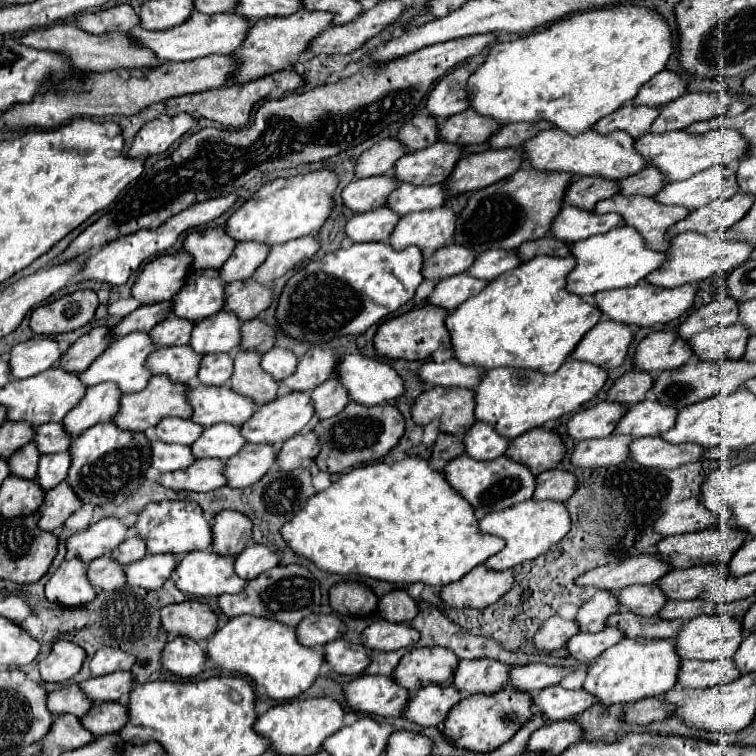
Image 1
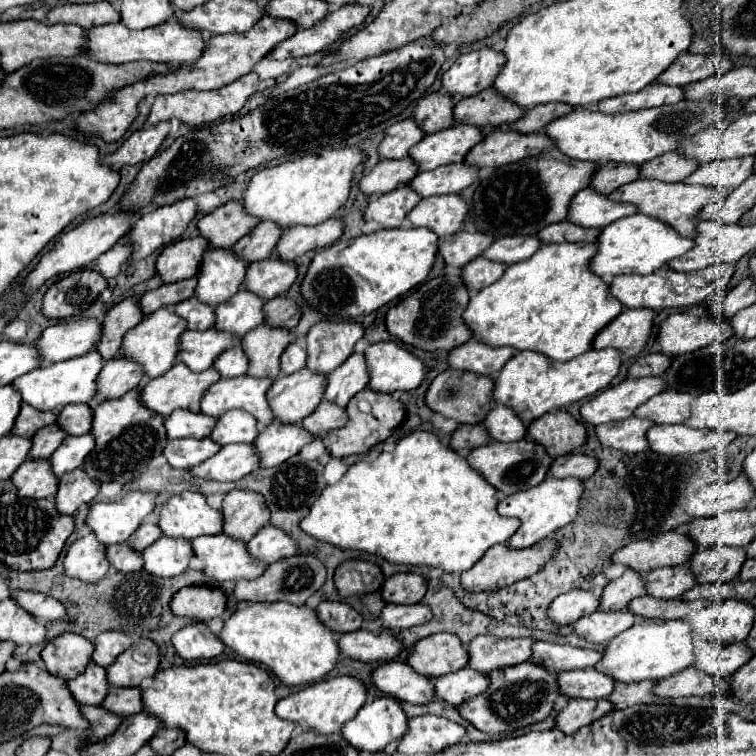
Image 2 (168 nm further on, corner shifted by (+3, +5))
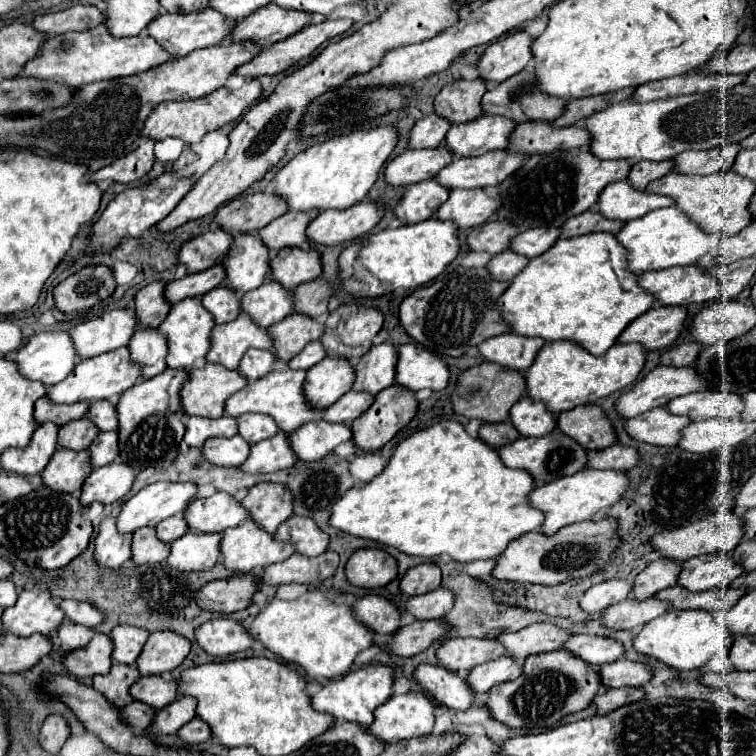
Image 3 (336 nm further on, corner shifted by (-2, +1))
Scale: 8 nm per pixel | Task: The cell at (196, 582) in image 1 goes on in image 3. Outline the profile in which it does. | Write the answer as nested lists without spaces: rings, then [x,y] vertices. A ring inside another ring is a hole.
[[[245,520],[223,532],[221,562],[235,574],[251,572],[255,566],[283,562],[293,554],[295,550],[289,542],[277,542],[273,534],[255,526],[253,520]]]

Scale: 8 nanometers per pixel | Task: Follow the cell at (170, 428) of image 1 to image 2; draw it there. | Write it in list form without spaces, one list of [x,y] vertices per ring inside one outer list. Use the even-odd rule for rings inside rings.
[[[174,410],[170,416],[164,418],[168,438],[206,438],[216,424],[216,418],[188,412],[188,410]]]

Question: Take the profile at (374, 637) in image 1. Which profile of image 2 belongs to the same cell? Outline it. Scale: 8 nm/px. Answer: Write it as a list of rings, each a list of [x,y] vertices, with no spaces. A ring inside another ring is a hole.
[[[386,604],[382,610],[382,628],[400,632],[412,626],[426,624],[432,618],[432,612],[424,604],[400,606],[400,604]]]

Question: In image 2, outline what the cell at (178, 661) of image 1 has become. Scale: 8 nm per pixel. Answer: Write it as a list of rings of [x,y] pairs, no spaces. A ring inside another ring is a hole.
[[[194,622],[184,626],[172,636],[176,654],[188,662],[192,660],[212,660],[224,652],[224,644],[208,630],[204,622]]]

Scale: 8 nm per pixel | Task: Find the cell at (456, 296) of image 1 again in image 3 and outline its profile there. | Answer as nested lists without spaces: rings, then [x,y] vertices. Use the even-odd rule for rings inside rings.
[[[505,250],[501,254],[497,254],[491,262],[489,262],[489,272],[495,280],[505,280],[505,282],[511,282],[525,266],[529,264],[527,258],[519,256],[517,252],[511,252],[511,250]]]

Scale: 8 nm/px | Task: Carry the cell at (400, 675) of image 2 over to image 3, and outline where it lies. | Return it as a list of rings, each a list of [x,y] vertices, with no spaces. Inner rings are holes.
[[[421,664],[415,670],[415,680],[439,704],[453,710],[467,710],[475,704],[477,694],[459,672],[449,672],[443,666]]]

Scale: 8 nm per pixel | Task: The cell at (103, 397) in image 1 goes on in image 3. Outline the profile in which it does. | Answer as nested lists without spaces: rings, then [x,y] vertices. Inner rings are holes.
[[[149,326],[137,328],[129,342],[129,350],[131,350],[133,362],[143,366],[145,378],[153,378],[167,368],[165,354],[169,350],[167,350],[165,336],[157,328],[149,328]]]

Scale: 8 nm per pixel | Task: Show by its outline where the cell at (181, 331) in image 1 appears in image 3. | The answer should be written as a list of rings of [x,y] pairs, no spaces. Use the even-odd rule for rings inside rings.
[[[217,286],[215,290],[207,292],[203,298],[201,298],[203,306],[213,314],[215,322],[217,324],[225,324],[225,322],[231,322],[233,318],[239,316],[241,312],[241,300],[239,300],[239,294],[231,288],[223,288],[223,286]]]

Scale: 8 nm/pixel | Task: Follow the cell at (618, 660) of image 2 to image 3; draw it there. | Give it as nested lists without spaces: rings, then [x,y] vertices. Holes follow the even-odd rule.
[[[669,610],[667,614],[651,620],[635,636],[635,648],[641,654],[649,654],[675,670],[695,670],[711,660],[723,642],[723,650],[729,650],[735,636],[729,628],[721,628],[711,612],[705,610]]]

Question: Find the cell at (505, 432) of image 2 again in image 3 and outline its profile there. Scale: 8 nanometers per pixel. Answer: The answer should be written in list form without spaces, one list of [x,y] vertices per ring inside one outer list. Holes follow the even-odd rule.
[[[527,396],[511,408],[511,422],[521,436],[545,436],[557,428],[557,416],[543,402]]]

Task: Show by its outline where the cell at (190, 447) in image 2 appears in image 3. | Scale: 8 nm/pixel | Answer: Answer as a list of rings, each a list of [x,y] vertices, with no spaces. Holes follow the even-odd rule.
[[[239,434],[233,438],[211,438],[203,446],[203,454],[215,466],[241,466],[249,456],[249,446]]]

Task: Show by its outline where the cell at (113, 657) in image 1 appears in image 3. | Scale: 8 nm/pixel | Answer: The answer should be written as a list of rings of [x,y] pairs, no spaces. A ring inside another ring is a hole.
[[[115,626],[111,632],[115,646],[113,660],[121,664],[133,664],[139,658],[149,634],[149,630],[141,630],[137,626]]]

